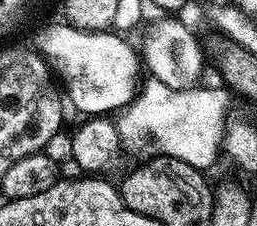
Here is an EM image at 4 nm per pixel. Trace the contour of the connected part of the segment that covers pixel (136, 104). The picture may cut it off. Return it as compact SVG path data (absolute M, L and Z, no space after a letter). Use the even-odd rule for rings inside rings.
M159 77L144 82L142 89L129 107L133 111L132 138L155 139L160 154L175 156L193 168L208 170L220 154L227 126L227 107L232 94L221 85L205 87L198 85L191 90L175 90L162 83Z

